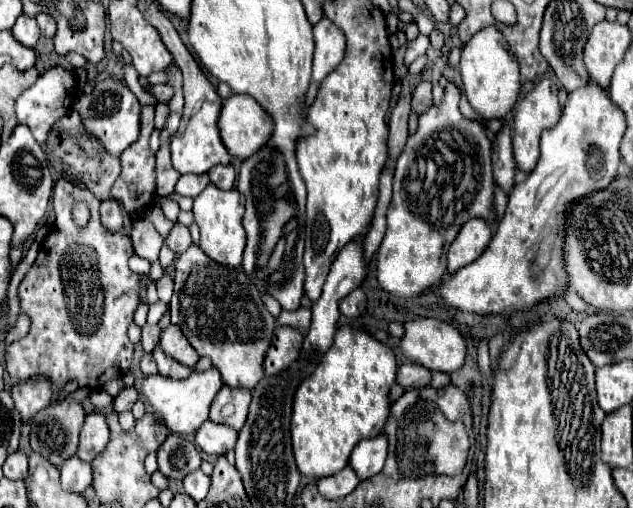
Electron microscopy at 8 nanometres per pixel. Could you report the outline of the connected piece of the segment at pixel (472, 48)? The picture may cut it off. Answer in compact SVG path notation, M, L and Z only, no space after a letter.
M493 26L483 28L477 32L463 48L461 54L461 76L463 76L463 90L469 104L485 118L485 120L503 120L515 106L521 94L521 74L519 62L513 56L505 36Z

